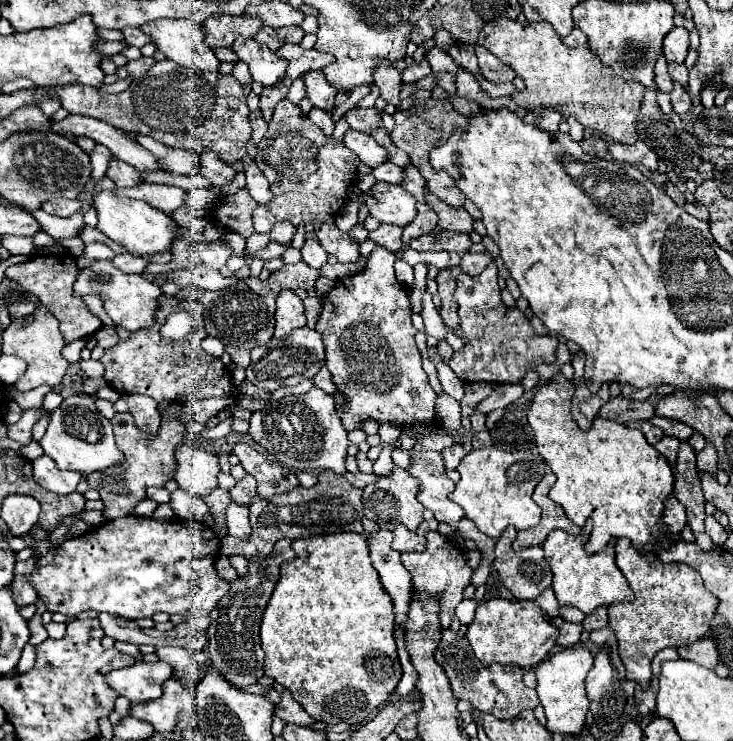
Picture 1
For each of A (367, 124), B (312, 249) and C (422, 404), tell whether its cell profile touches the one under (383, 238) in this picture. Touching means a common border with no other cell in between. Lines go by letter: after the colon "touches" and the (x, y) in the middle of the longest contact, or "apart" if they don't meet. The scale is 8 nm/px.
A: apart
B: apart
C: touches (385, 247)

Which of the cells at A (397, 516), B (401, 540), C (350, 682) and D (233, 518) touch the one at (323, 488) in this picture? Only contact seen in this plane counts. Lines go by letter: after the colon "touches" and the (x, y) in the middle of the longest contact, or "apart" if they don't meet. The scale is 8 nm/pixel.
A: touches (362, 502)
B: apart
C: touches (328, 533)
D: touches (250, 522)

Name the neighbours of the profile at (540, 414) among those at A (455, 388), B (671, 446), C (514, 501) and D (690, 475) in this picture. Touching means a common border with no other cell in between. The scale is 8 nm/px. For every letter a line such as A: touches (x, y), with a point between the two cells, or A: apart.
A: apart
B: touches (663, 456)
C: touches (542, 459)
D: touches (673, 479)

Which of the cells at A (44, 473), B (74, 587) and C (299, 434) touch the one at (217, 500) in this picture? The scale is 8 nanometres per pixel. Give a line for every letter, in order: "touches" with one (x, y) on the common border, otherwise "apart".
A: apart
B: touches (215, 532)
C: apart

